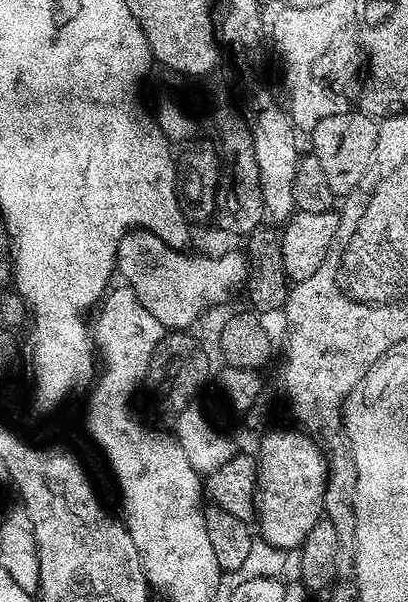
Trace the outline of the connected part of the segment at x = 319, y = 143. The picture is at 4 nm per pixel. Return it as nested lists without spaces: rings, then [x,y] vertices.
[[[352,109],[325,117],[312,129],[311,154],[319,157],[319,165],[323,165],[323,173],[327,173],[327,185],[331,185],[333,192],[356,192],[369,175],[369,166],[373,164],[375,157],[378,126],[378,120],[374,116]]]

